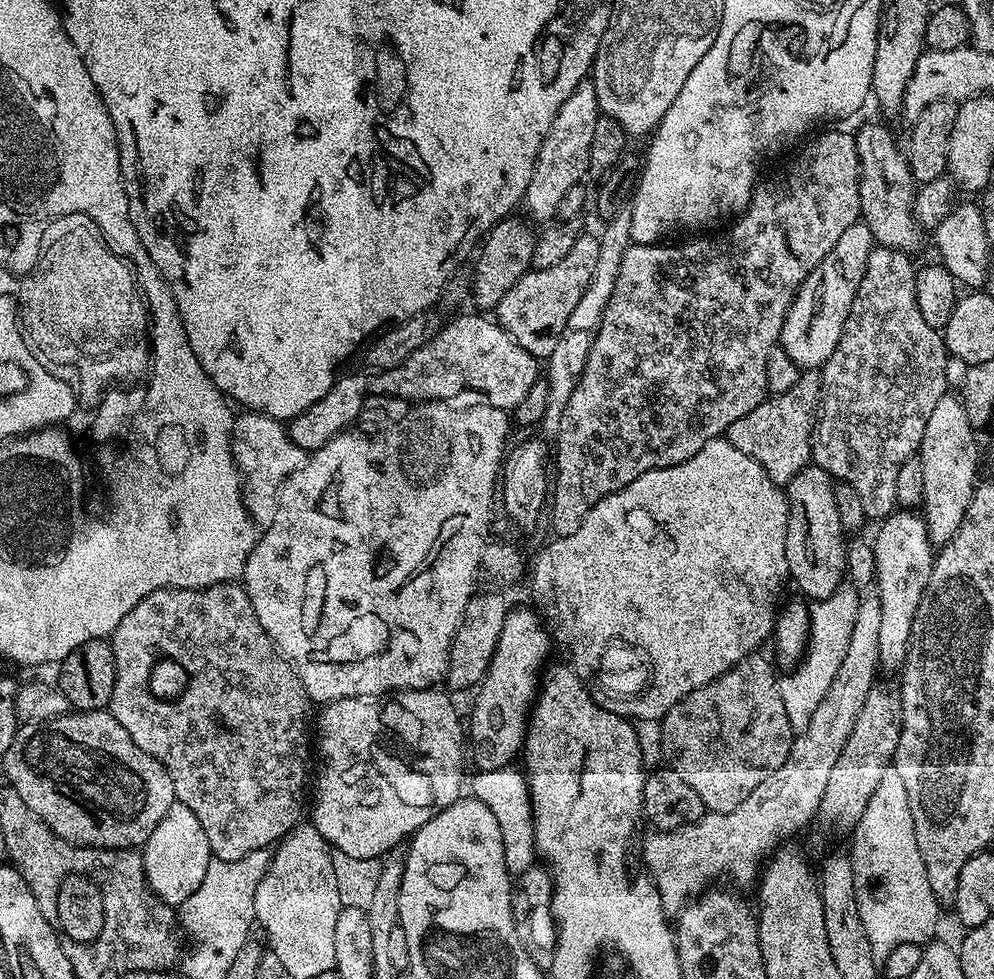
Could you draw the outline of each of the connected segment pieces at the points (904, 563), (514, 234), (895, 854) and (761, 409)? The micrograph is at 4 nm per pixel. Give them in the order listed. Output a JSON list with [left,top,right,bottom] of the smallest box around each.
[[871,510,934,669],[470,219,537,309],[852,770,942,962],[726,371,819,486]]

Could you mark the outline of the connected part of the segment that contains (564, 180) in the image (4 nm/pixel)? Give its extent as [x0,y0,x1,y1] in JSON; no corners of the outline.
[522,78,601,221]

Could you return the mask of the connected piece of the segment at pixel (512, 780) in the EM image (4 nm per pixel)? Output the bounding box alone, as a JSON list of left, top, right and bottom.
[471,766,537,874]

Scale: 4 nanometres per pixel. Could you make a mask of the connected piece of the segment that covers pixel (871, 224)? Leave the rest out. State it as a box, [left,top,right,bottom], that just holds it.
[855,124,921,253]

